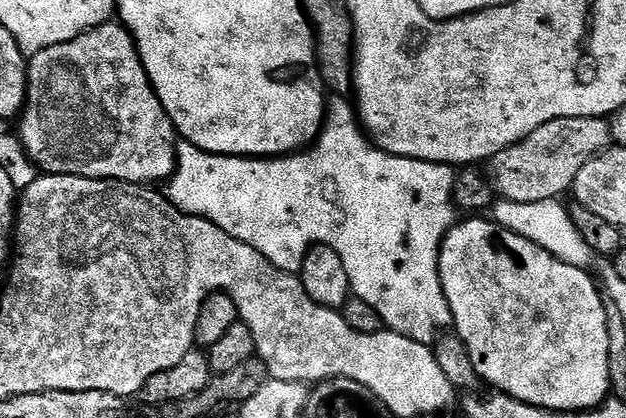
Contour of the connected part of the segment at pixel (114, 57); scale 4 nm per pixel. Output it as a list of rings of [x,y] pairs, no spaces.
[[[112,20],[104,26],[94,26],[89,32],[77,36],[73,40],[65,40],[65,44],[53,44],[53,48],[34,51],[27,62],[27,96],[23,99],[23,108],[18,115],[19,138],[23,141],[23,150],[36,162],[40,171],[49,174],[72,174],[82,178],[106,178],[112,182],[138,182],[140,184],[163,184],[171,177],[175,169],[175,147],[177,135],[175,126],[169,120],[149,76],[139,59],[139,50],[127,27]]]

